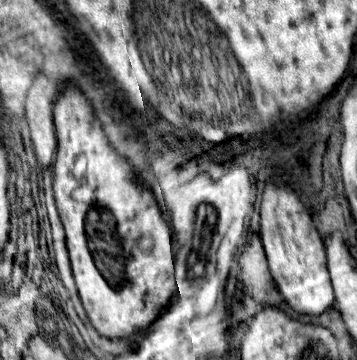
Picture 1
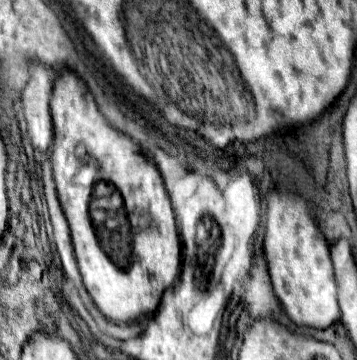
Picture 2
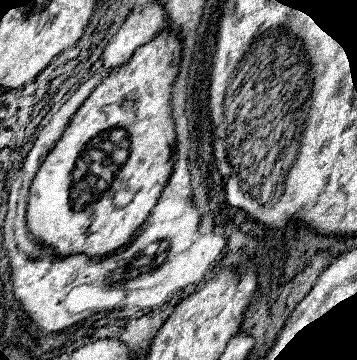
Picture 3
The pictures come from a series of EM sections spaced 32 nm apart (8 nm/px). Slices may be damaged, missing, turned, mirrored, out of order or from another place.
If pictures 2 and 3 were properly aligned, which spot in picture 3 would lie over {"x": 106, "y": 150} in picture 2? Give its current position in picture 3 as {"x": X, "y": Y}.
{"x": 149, "y": 116}

